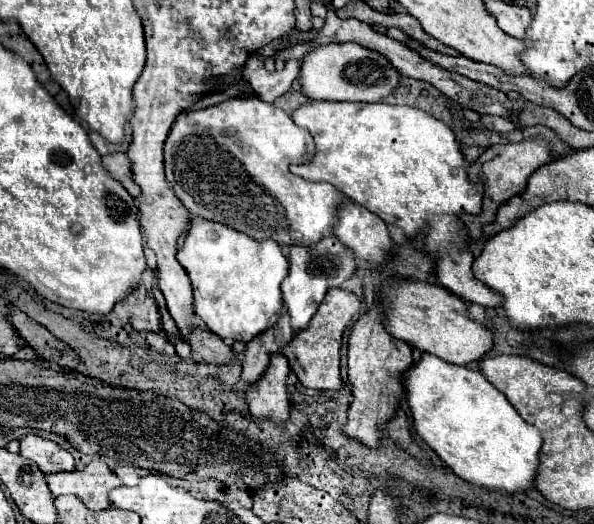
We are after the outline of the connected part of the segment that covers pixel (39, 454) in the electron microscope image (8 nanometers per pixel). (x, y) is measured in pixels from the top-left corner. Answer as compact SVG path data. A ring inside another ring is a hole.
M26 434L20 438L20 454L38 464L42 472L64 472L74 468L72 454L54 440Z

